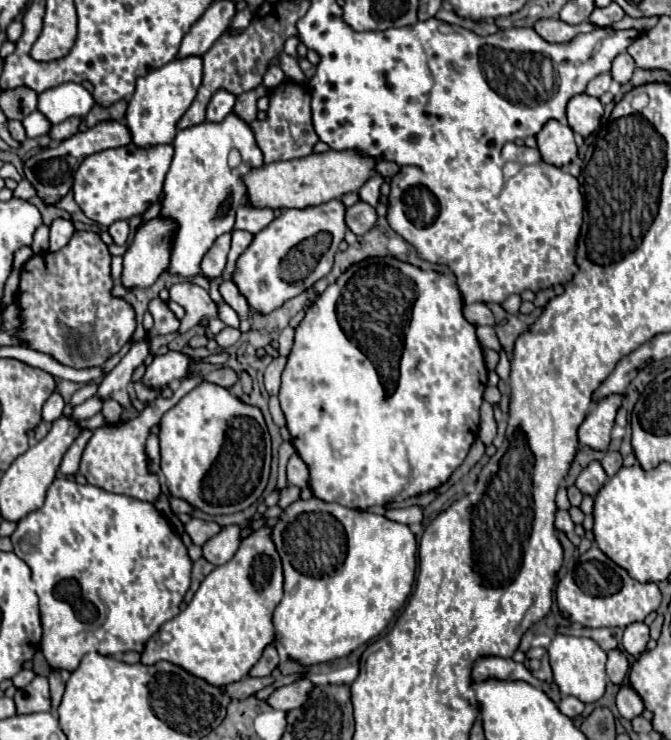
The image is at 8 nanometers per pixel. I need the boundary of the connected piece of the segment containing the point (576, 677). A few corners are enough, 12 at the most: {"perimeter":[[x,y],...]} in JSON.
{"perimeter":[[555,635],[547,647],[563,695],[605,693],[607,653],[593,639]]}

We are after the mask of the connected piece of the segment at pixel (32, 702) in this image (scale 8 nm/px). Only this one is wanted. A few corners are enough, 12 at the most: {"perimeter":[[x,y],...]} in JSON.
{"perimeter":[[47,677],[15,693],[17,713],[49,711]]}

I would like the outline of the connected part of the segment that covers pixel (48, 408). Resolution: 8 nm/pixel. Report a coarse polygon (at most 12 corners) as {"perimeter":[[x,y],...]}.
{"perimeter":[[53,392],[42,408],[42,420],[53,422],[65,407]]}

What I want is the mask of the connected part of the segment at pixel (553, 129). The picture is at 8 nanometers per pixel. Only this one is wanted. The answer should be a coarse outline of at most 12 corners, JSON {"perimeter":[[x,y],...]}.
{"perimeter":[[555,119],[537,133],[543,161],[567,167],[577,157],[571,127]]}

